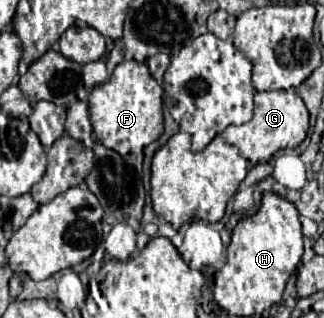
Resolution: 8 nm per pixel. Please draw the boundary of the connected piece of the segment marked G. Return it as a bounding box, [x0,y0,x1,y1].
[222,88,308,164]

